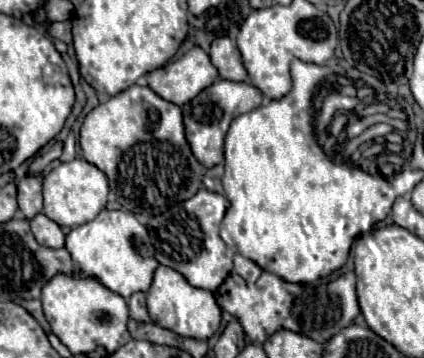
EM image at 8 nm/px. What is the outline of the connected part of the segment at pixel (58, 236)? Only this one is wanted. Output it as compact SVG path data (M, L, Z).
M45 214L33 216L29 220L29 224L31 224L31 232L33 232L35 240L39 240L39 244L43 244L47 248L63 248L65 246L65 234Z

